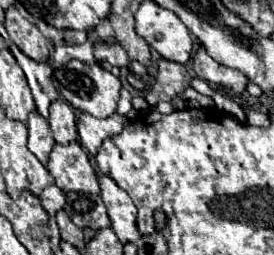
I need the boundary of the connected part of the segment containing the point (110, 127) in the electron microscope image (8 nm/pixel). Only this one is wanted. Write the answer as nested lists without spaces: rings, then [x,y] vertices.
[[[86,112],[78,114],[78,134],[80,134],[80,144],[94,156],[100,144],[106,138],[118,136],[124,128],[124,118],[120,114],[112,114],[110,118],[96,120],[94,116],[88,116]]]

